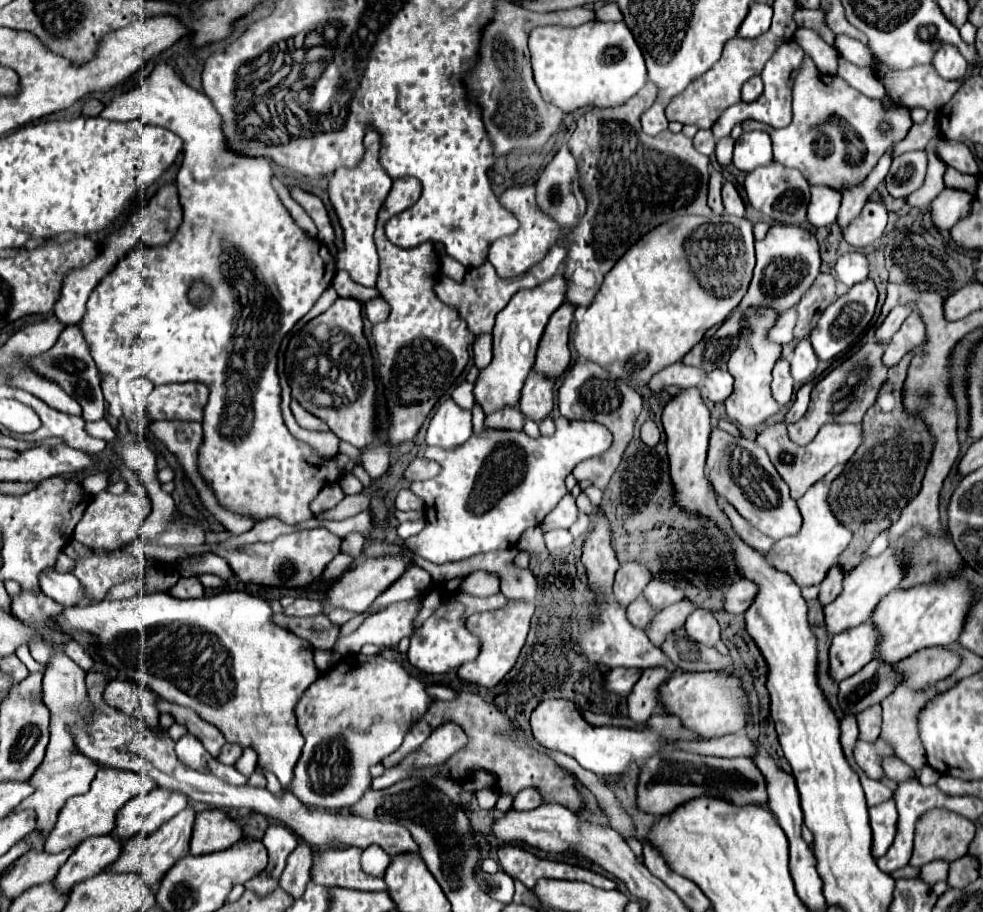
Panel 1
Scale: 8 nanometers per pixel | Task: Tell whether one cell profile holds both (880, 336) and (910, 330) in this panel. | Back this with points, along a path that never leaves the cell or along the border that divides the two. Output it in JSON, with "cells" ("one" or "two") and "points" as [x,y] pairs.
{"cells":"two","points":[[886,346],[897,334],[903,321],[914,310]]}

